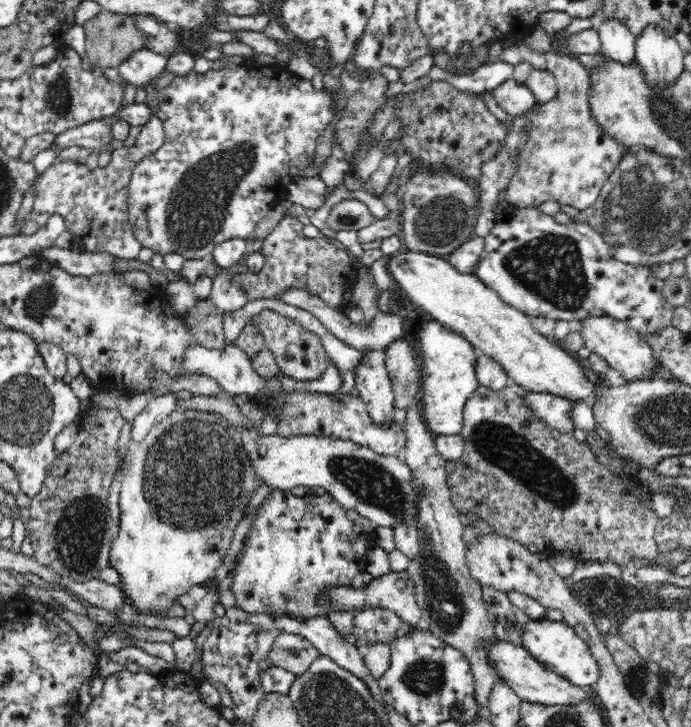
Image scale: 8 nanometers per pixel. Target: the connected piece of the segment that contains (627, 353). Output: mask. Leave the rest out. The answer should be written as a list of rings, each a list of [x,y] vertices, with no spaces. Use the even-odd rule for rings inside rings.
[[[609,317],[584,320],[581,324],[581,332],[585,339],[585,346],[590,353],[600,356],[610,368],[613,368],[626,383],[640,381],[654,381],[658,379],[658,370],[662,370],[662,363],[653,354],[651,344],[648,344],[637,331],[630,328],[628,323],[613,320]]]

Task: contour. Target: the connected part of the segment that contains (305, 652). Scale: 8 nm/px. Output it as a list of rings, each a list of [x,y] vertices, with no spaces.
[[[280,632],[268,657],[272,665],[299,677],[320,655],[319,650],[302,635]]]

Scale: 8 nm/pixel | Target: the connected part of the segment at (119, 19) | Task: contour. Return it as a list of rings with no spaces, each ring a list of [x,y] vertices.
[[[101,10],[83,24],[85,50],[94,66],[116,68],[132,51],[145,46],[145,37],[128,15]]]

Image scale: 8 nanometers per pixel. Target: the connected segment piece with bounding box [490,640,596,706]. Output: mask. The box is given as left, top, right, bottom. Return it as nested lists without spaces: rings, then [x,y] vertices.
[[[498,640],[490,646],[490,661],[494,661],[496,665],[498,678],[506,679],[508,685],[523,701],[544,706],[576,706],[582,702],[596,701],[594,689],[576,686],[563,676],[544,668],[522,645]]]

